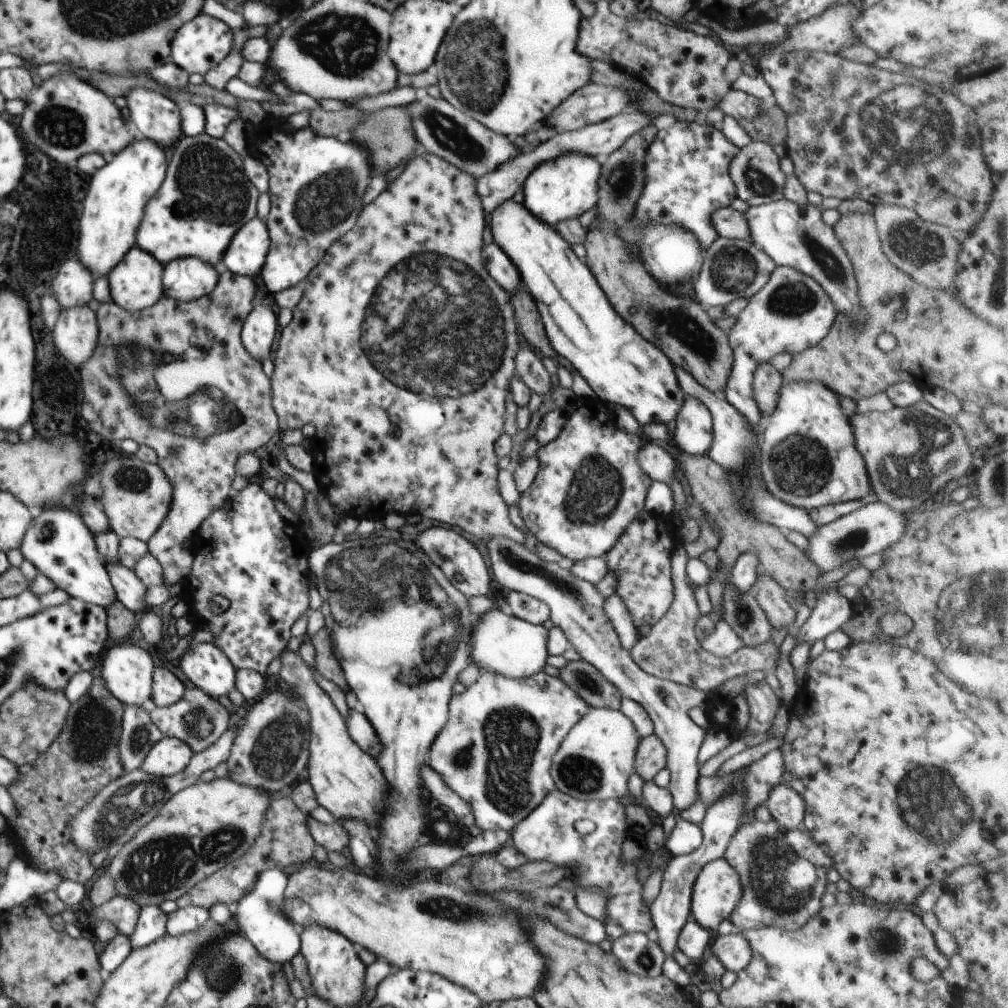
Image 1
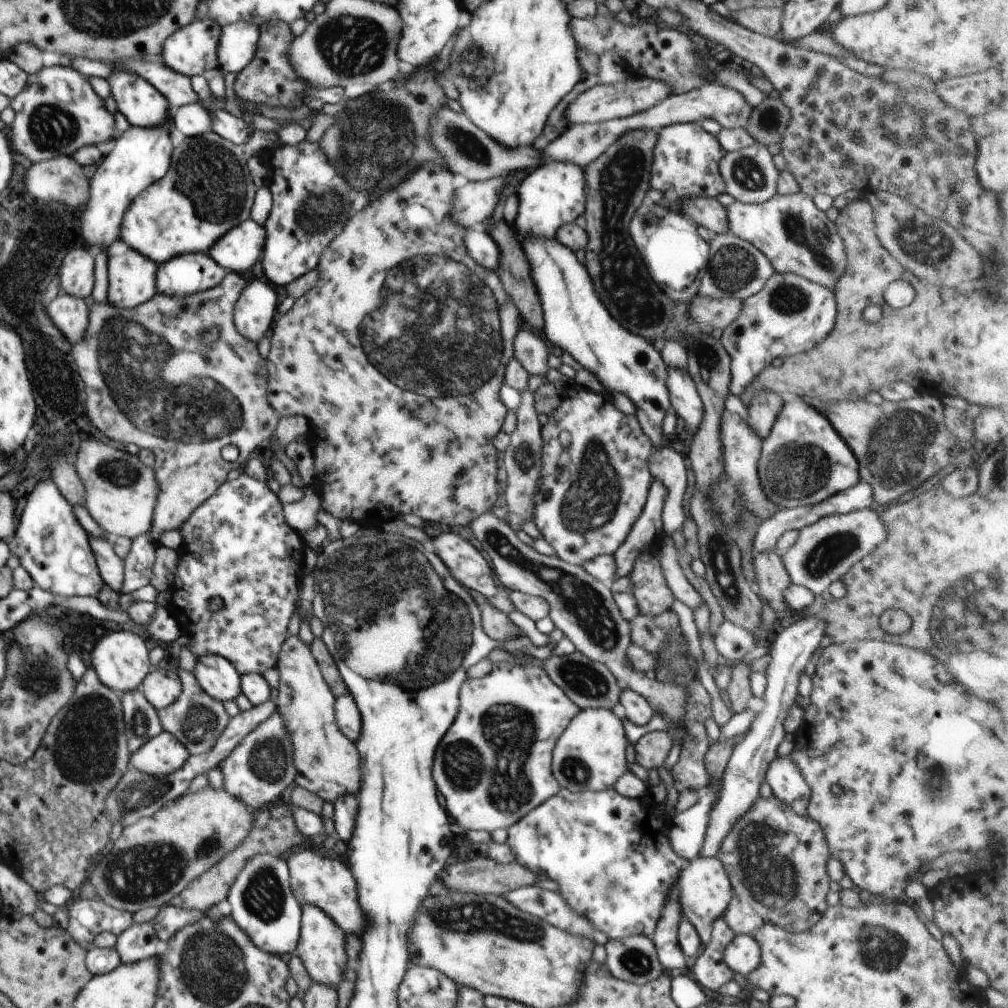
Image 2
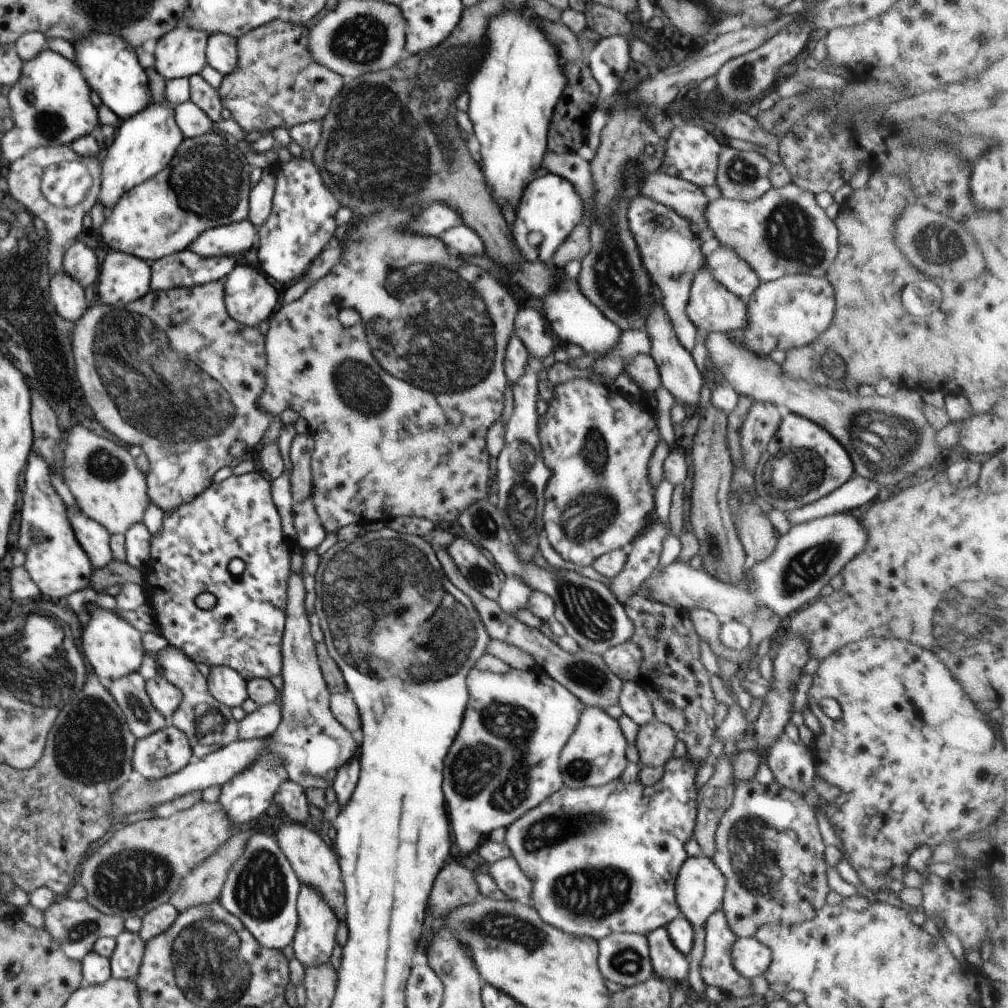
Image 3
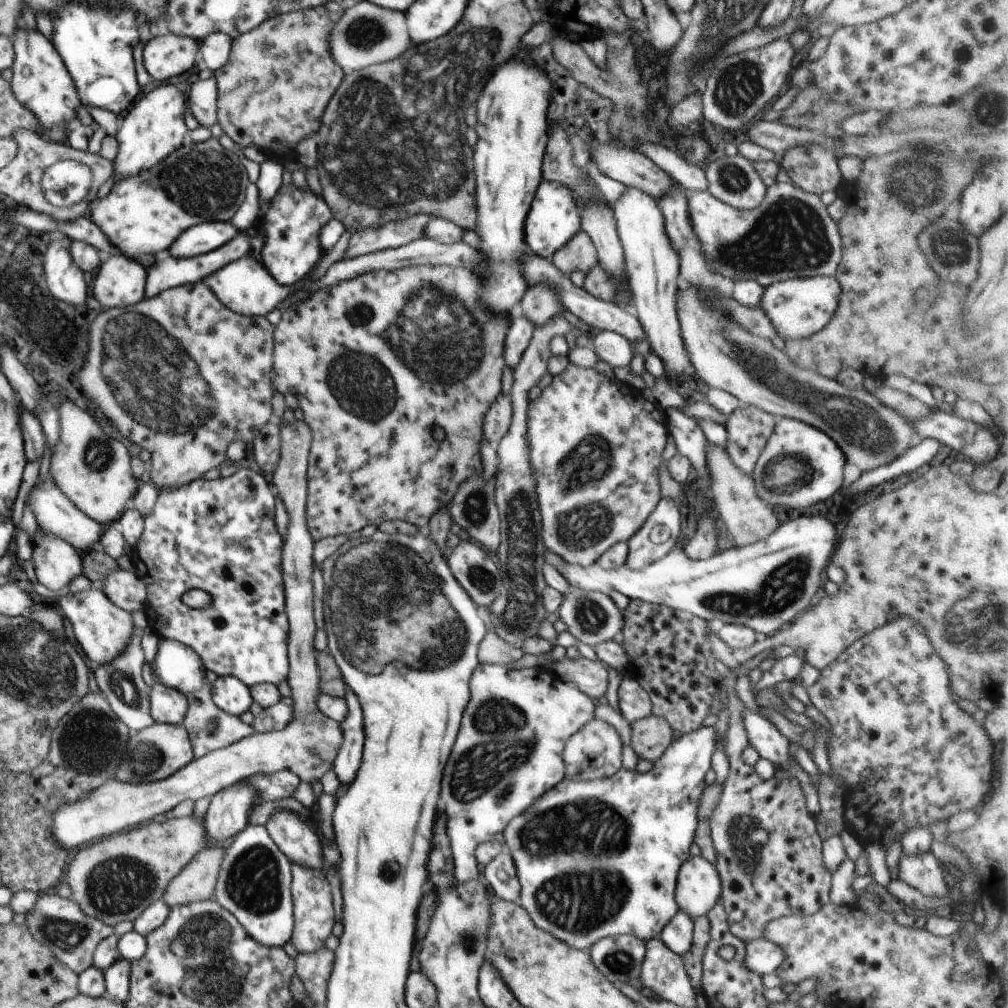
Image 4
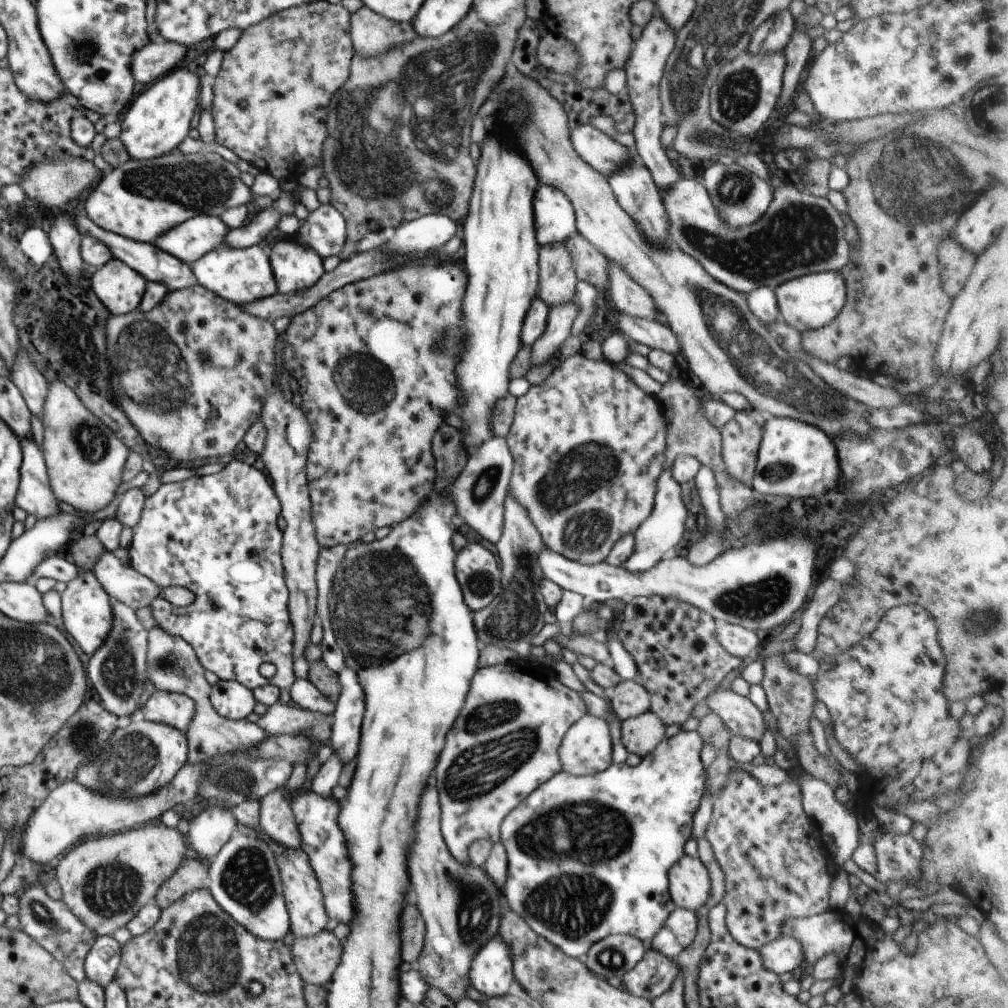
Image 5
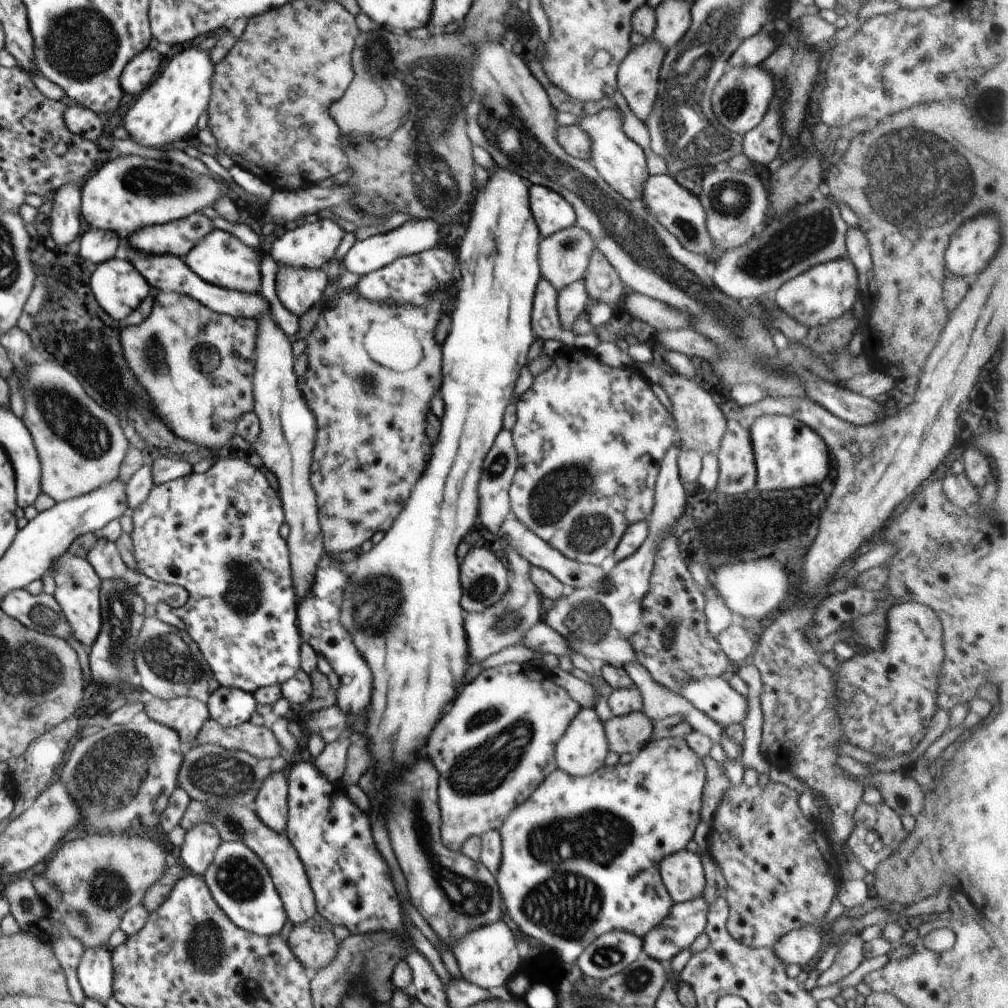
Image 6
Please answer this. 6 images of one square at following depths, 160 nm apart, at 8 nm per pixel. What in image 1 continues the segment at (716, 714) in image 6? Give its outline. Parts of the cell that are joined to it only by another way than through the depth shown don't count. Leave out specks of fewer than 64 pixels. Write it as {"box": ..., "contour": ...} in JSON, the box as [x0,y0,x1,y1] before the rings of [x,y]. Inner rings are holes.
{"box":[765,784,805,830],"contour":[[[778,784],[770,790],[765,806],[772,818],[786,830],[803,829],[805,803],[802,796],[788,784]]]}

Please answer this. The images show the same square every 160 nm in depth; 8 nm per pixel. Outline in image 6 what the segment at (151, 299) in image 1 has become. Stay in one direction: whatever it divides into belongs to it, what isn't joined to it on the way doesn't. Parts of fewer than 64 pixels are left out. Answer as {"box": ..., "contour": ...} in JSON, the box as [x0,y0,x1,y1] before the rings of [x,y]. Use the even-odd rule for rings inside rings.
{"box":[90,257,152,321],"contour":[[[116,257],[100,263],[92,273],[90,284],[92,292],[98,304],[117,321],[124,321],[125,318],[150,294],[152,286],[132,266],[128,259],[117,259]]]}

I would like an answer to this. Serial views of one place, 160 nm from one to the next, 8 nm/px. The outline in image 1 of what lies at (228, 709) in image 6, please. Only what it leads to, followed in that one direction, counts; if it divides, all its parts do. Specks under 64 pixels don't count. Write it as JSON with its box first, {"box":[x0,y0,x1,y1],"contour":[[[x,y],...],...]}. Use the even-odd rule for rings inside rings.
{"box":[180,643,236,698],"contour":[[[213,643],[191,646],[180,658],[180,669],[187,682],[211,698],[229,695],[235,689],[236,669]]]}

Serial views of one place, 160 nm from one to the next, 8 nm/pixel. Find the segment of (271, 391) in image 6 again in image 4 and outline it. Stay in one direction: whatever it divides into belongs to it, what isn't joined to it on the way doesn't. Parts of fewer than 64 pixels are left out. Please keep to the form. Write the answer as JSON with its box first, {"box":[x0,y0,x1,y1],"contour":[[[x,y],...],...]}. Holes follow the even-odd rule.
{"box":[52,419,343,853],"contour":[[[283,419],[277,421],[281,426],[281,455],[279,465],[273,472],[272,485],[275,485],[274,491],[277,491],[282,497],[286,510],[290,515],[288,534],[282,547],[282,570],[286,601],[285,611],[289,622],[287,642],[289,675],[287,676],[287,683],[291,688],[290,697],[293,700],[294,714],[292,720],[282,730],[267,733],[255,732],[253,735],[244,737],[230,746],[207,752],[204,756],[197,759],[193,758],[186,766],[183,766],[168,778],[149,783],[133,783],[130,780],[126,781],[124,777],[119,777],[106,781],[87,797],[75,803],[61,805],[53,816],[52,832],[57,843],[72,853],[76,850],[76,846],[82,846],[82,844],[88,844],[92,840],[112,836],[114,833],[118,834],[127,829],[140,826],[143,823],[151,822],[154,816],[166,814],[182,801],[196,801],[199,798],[204,798],[204,796],[213,796],[218,791],[224,790],[224,788],[232,786],[232,784],[242,779],[248,779],[256,775],[268,775],[278,771],[292,771],[300,780],[304,780],[304,782],[308,782],[312,786],[312,784],[320,781],[328,770],[333,769],[334,761],[343,743],[343,732],[340,724],[326,716],[317,705],[317,698],[321,693],[321,688],[319,687],[320,673],[316,655],[318,651],[315,649],[315,632],[318,628],[313,613],[312,570],[314,540],[307,525],[307,466],[313,436],[311,428],[304,421],[297,420],[295,424],[288,425],[284,425],[285,421]]]}

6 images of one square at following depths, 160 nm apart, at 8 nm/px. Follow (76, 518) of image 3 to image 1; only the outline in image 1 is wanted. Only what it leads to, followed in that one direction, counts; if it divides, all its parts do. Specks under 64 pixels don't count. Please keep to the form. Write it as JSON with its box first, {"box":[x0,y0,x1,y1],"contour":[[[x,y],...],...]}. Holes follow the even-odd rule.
{"box":[104,562,150,616],"contour":[[[119,562],[106,564],[104,568],[108,572],[108,578],[110,578],[110,584],[114,588],[117,600],[127,610],[136,616],[150,610],[144,602],[147,587],[142,584],[142,580],[139,580],[132,570],[121,566]]]}

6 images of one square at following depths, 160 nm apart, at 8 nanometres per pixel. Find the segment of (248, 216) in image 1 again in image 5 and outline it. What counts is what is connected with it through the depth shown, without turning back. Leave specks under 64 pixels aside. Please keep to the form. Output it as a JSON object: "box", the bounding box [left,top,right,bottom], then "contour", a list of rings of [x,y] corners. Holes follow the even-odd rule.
{"box":[84,152,252,245],"contour":[[[171,152],[150,160],[129,159],[121,164],[102,179],[98,186],[92,188],[84,208],[94,224],[139,243],[152,245],[159,236],[188,219],[198,215],[220,217],[228,209],[248,205],[252,202],[252,196],[250,189],[241,179],[241,171],[236,167],[236,163],[218,154],[208,156],[201,152],[188,154]]]}

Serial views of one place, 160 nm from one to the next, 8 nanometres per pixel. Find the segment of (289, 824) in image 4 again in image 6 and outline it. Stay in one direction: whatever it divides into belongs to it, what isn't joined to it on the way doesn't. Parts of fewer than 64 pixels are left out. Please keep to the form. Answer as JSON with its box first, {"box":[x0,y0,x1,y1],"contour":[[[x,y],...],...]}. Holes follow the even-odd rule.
{"box":[252,773,287,835],"contour":[[[286,773],[271,774],[262,783],[252,805],[256,816],[274,832],[286,835],[287,779]]]}

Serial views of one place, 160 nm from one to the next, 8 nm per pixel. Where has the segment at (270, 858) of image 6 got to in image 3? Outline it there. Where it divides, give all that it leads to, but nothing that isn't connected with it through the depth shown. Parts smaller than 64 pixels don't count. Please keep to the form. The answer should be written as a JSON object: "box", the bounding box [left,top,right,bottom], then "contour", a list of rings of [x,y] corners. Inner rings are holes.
{"box":[293,885,340,968],"contour":[[[302,885],[297,896],[297,913],[299,923],[293,941],[294,956],[306,968],[319,967],[330,962],[330,956],[336,946],[336,929],[340,919],[336,917],[334,911],[328,903],[312,887]]]}

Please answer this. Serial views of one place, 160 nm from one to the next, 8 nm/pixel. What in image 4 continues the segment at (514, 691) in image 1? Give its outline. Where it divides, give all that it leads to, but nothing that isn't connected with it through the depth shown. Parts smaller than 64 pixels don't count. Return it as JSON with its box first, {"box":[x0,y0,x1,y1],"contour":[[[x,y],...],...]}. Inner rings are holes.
{"box":[442,664,597,883],"contour":[[[479,664],[470,680],[470,704],[462,718],[462,728],[444,768],[442,800],[446,804],[449,836],[455,878],[458,883],[476,881],[480,876],[475,850],[479,844],[494,840],[508,823],[534,804],[544,792],[554,788],[565,777],[563,750],[567,740],[595,717],[597,702],[579,688],[565,683],[544,667],[511,668]]]}

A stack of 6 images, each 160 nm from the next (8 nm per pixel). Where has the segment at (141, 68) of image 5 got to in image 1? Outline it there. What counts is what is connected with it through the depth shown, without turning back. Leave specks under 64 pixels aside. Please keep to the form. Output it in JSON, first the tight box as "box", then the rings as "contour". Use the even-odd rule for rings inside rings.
{"box":[170,13,233,75],"contour":[[[199,13],[193,20],[186,22],[176,32],[170,44],[170,62],[182,68],[188,75],[198,73],[206,75],[210,70],[217,68],[226,56],[230,55],[233,46],[233,30],[222,20]]]}

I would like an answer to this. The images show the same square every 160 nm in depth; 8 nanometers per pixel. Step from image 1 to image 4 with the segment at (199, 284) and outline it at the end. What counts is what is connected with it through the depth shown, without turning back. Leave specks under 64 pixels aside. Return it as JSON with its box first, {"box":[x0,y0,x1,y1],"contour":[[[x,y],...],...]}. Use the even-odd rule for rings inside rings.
{"box":[145,232,250,298],"contour":[[[239,232],[229,243],[210,251],[209,253],[188,257],[178,258],[170,254],[158,256],[154,263],[147,269],[147,281],[145,284],[145,296],[150,298],[180,285],[194,284],[203,281],[207,276],[213,274],[227,264],[244,257],[250,249],[250,237],[245,232]]]}

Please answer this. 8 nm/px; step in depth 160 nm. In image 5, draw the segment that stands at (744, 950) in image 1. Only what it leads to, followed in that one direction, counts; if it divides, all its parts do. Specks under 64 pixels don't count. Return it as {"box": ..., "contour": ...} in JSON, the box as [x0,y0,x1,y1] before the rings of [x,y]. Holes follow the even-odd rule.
{"box":[760,935,803,975],"contour":[[[782,935],[772,942],[761,946],[760,953],[763,967],[767,971],[780,975],[783,972],[796,970],[803,962],[802,945],[788,935]]]}

